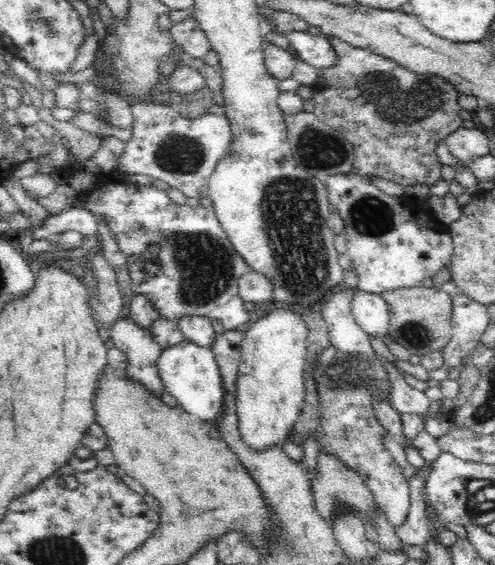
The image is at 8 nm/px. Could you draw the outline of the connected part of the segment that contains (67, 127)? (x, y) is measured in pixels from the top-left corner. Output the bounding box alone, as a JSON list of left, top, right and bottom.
[39,107,102,164]

